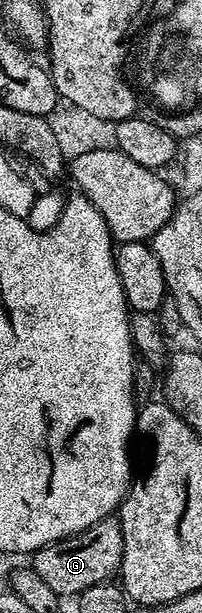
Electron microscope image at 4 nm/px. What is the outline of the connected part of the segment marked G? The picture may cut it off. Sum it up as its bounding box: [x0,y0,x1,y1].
[31,517,123,597]

